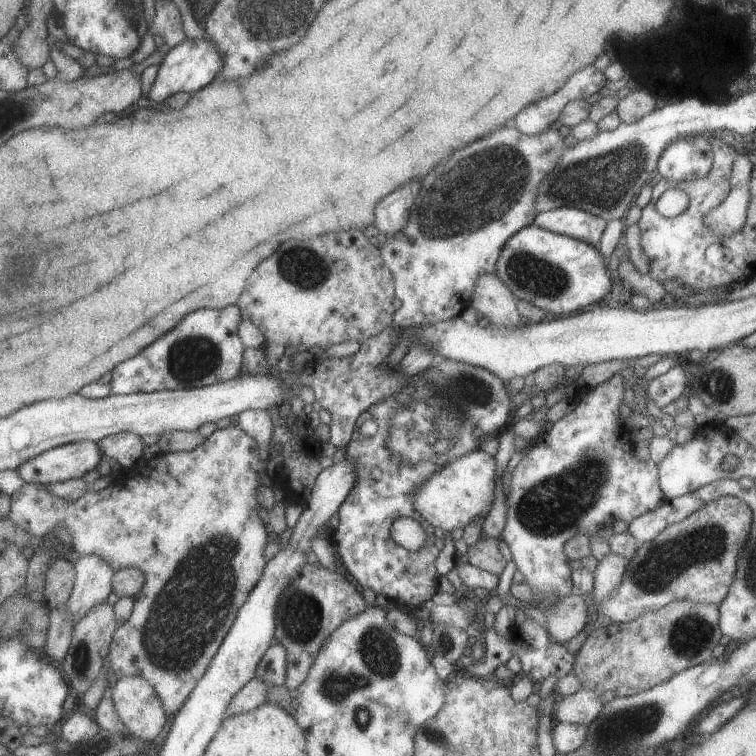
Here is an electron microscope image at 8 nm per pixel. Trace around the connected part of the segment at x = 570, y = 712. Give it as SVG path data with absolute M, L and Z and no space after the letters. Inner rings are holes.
M579 689L561 698L553 715L556 722L588 725L601 712L603 702L589 689Z

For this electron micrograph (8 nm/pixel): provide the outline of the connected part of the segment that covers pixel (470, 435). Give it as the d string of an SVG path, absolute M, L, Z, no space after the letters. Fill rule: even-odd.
M425 382L407 383L395 396L371 405L361 413L354 422L354 431L350 441L344 448L344 458L353 463L354 487L349 490L345 500L338 508L338 526L330 532L329 541L333 550L339 554L345 570L353 576L361 588L370 588L375 594L382 594L388 602L403 609L417 609L438 591L438 575L433 561L437 558L437 548L433 545L433 527L414 509L414 491L441 467L465 456L468 452L479 450L479 445L486 434L463 418L462 410L439 391L435 392ZM366 419L371 419L377 425L376 433L364 437L359 433L359 427ZM397 517L412 517L426 532L425 544L418 551L408 551L393 542L389 527Z

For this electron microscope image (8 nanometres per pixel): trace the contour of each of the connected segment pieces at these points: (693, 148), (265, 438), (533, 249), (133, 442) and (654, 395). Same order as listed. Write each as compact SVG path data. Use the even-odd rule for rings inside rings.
M693 135L678 138L665 146L655 172L663 179L683 182L705 178L711 165L711 145L704 135Z
M244 410L233 419L233 423L239 425L240 429L253 438L259 446L263 446L265 450L270 448L273 423L267 411Z
M529 225L510 236L496 260L495 274L518 300L530 302L553 317L589 308L607 294L611 282L604 260L589 243Z
M129 431L103 437L96 443L103 458L115 458L124 468L131 468L141 458L144 447L141 437Z
M675 365L667 372L658 374L646 384L646 394L660 409L671 401L681 397L684 387L689 382L686 367Z

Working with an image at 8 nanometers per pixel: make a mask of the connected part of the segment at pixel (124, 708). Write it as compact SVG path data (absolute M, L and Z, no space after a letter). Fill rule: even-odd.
M141 676L121 677L114 684L112 703L125 728L138 740L154 743L168 726L159 697Z

